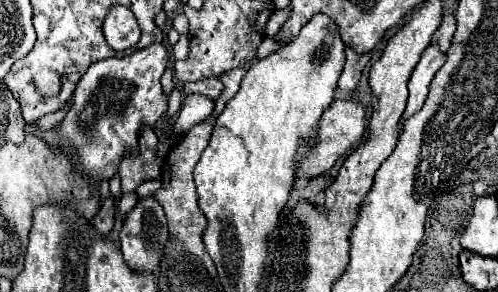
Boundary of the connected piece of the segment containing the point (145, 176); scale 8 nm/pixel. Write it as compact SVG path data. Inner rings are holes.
M143 126L139 132L139 144L135 154L125 154L119 166L121 188L123 192L133 192L141 182L159 178L161 160L155 158L159 138L151 130L151 126Z

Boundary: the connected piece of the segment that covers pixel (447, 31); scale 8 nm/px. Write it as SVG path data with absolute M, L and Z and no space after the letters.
M443 12L443 20L441 20L441 26L435 30L433 34L433 42L439 44L441 52L447 52L449 50L449 44L451 44L451 38L455 34L455 16L453 12Z

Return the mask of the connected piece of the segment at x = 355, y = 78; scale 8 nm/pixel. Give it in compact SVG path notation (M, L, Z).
M347 46L345 48L345 54L347 54L347 64L345 64L345 70L343 70L341 78L339 78L339 88L345 90L345 92L353 92L355 86L359 84L359 78L361 78L363 68L371 60L371 52L357 54L351 46Z

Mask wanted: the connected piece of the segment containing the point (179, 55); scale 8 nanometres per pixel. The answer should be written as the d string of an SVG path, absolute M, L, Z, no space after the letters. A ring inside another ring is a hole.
M180 35L179 41L173 46L173 55L175 60L183 60L189 54L189 38Z

